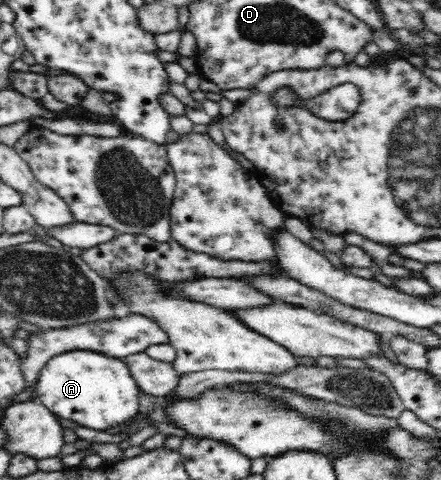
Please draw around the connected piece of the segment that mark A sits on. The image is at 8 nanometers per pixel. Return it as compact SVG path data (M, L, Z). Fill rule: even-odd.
M92 350L63 351L50 358L41 367L34 390L37 400L53 414L93 430L105 430L129 420L140 405L138 384L123 359Z

